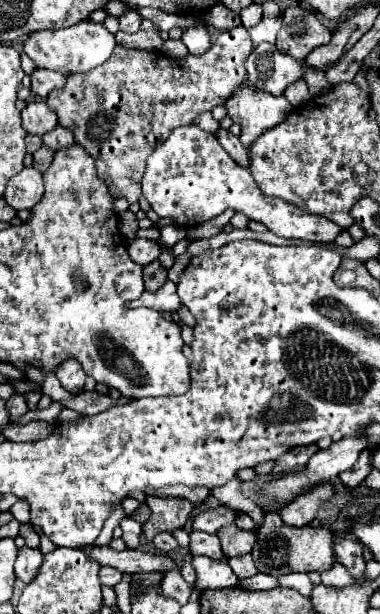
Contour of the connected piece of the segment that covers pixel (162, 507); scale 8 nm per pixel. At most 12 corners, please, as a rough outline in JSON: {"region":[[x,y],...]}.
{"region":[[149,496],[151,518],[143,536],[185,528],[193,504],[185,498]]}

